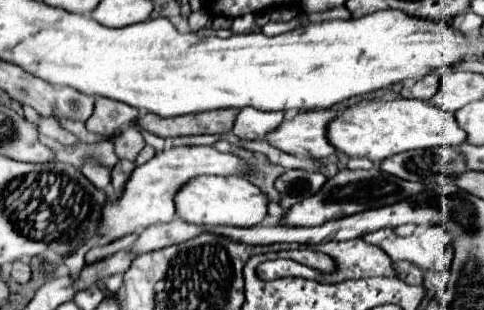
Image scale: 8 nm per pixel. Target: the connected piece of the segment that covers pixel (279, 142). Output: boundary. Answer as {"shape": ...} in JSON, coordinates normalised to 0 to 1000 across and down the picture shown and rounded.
{"shape":[[[686,355],[616,361],[603,387],[587,387],[574,419],[550,432],[550,458],[591,497],[632,510],[674,510],[690,490],[674,445],[674,406],[690,381]]]}

